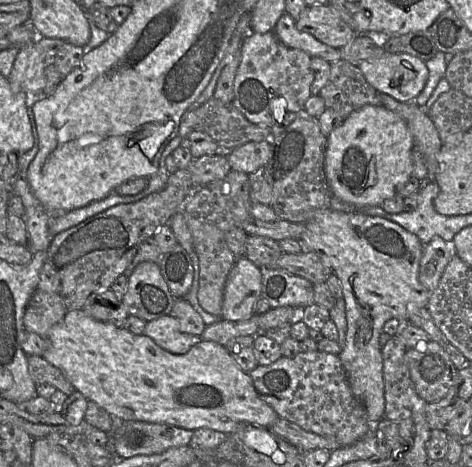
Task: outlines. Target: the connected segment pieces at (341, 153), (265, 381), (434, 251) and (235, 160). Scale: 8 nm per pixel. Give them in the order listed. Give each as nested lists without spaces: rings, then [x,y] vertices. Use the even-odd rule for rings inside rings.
[[[373,105],[353,111],[327,136],[324,168],[332,195],[358,208],[381,206],[412,176],[413,148],[407,124],[393,111]]]
[[[316,350],[300,352],[292,358],[282,356],[270,365],[258,365],[249,373],[249,376],[260,399],[270,405],[279,417],[290,420],[307,431],[332,437],[341,447],[355,444],[369,430],[367,412],[364,406],[354,397],[338,355]]]
[[[439,236],[423,247],[419,265],[419,281],[429,291],[434,292],[446,266],[456,254],[453,241],[445,241]]]
[[[248,142],[228,151],[228,159],[232,170],[251,174],[269,165],[272,159],[271,142]]]

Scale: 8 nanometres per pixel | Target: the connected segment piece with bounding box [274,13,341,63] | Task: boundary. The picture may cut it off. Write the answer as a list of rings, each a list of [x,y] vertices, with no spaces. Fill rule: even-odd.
[[[287,13],[279,18],[274,32],[286,46],[303,50],[311,57],[320,57],[329,63],[341,59],[340,48],[326,45],[313,35],[299,31],[294,18]]]

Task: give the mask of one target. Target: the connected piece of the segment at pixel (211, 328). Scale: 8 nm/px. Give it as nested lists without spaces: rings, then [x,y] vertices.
[[[254,314],[252,317],[242,321],[229,321],[219,319],[217,322],[205,327],[201,338],[203,341],[212,341],[222,346],[241,336],[255,336],[259,333],[259,316]]]

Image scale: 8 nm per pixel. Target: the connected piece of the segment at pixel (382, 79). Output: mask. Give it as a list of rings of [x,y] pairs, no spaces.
[[[378,48],[378,56],[357,65],[366,81],[397,101],[411,103],[428,79],[425,62],[408,53],[388,53]]]

